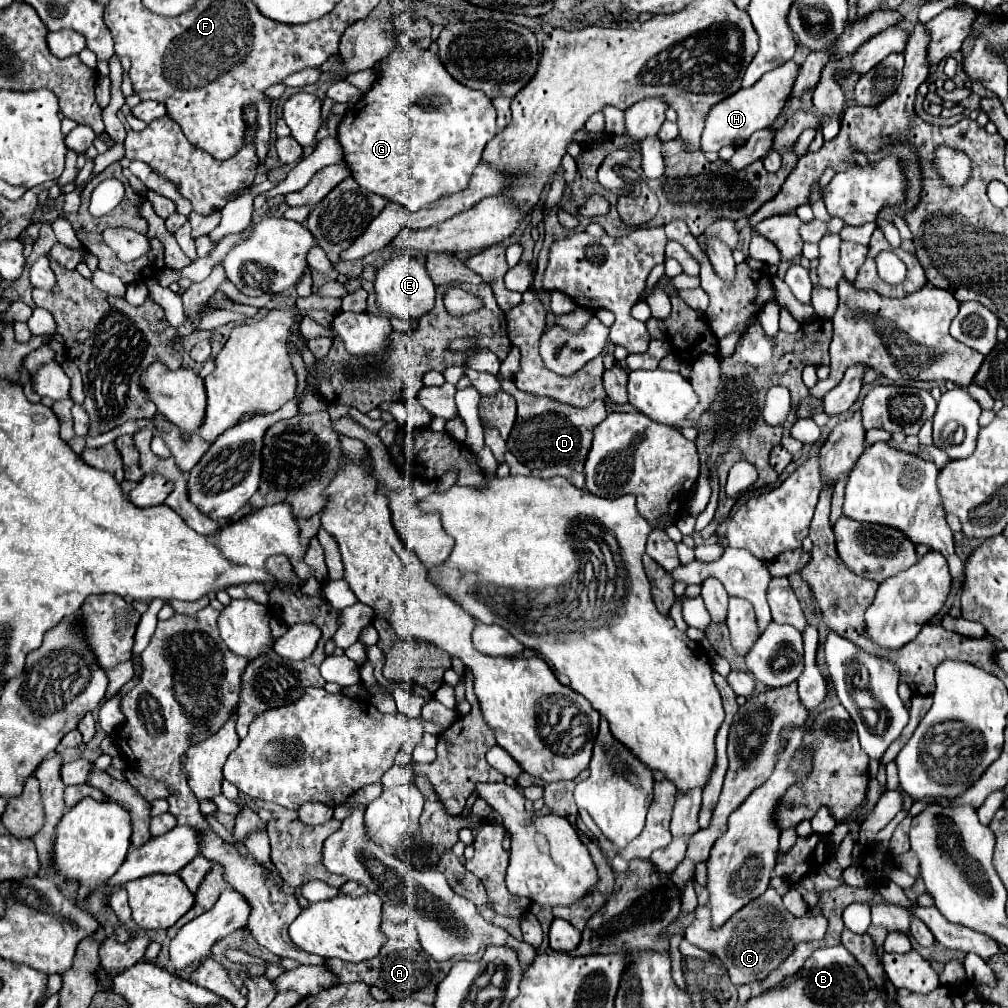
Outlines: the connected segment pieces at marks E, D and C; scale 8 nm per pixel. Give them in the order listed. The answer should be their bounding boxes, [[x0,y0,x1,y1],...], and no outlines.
[[374,252,434,322],[498,374,606,472],[684,888,826,984]]

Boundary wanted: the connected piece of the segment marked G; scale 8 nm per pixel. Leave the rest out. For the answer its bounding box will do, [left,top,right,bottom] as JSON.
[338,32,496,212]

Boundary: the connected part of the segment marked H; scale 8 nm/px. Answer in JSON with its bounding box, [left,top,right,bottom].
[704,60,798,152]

